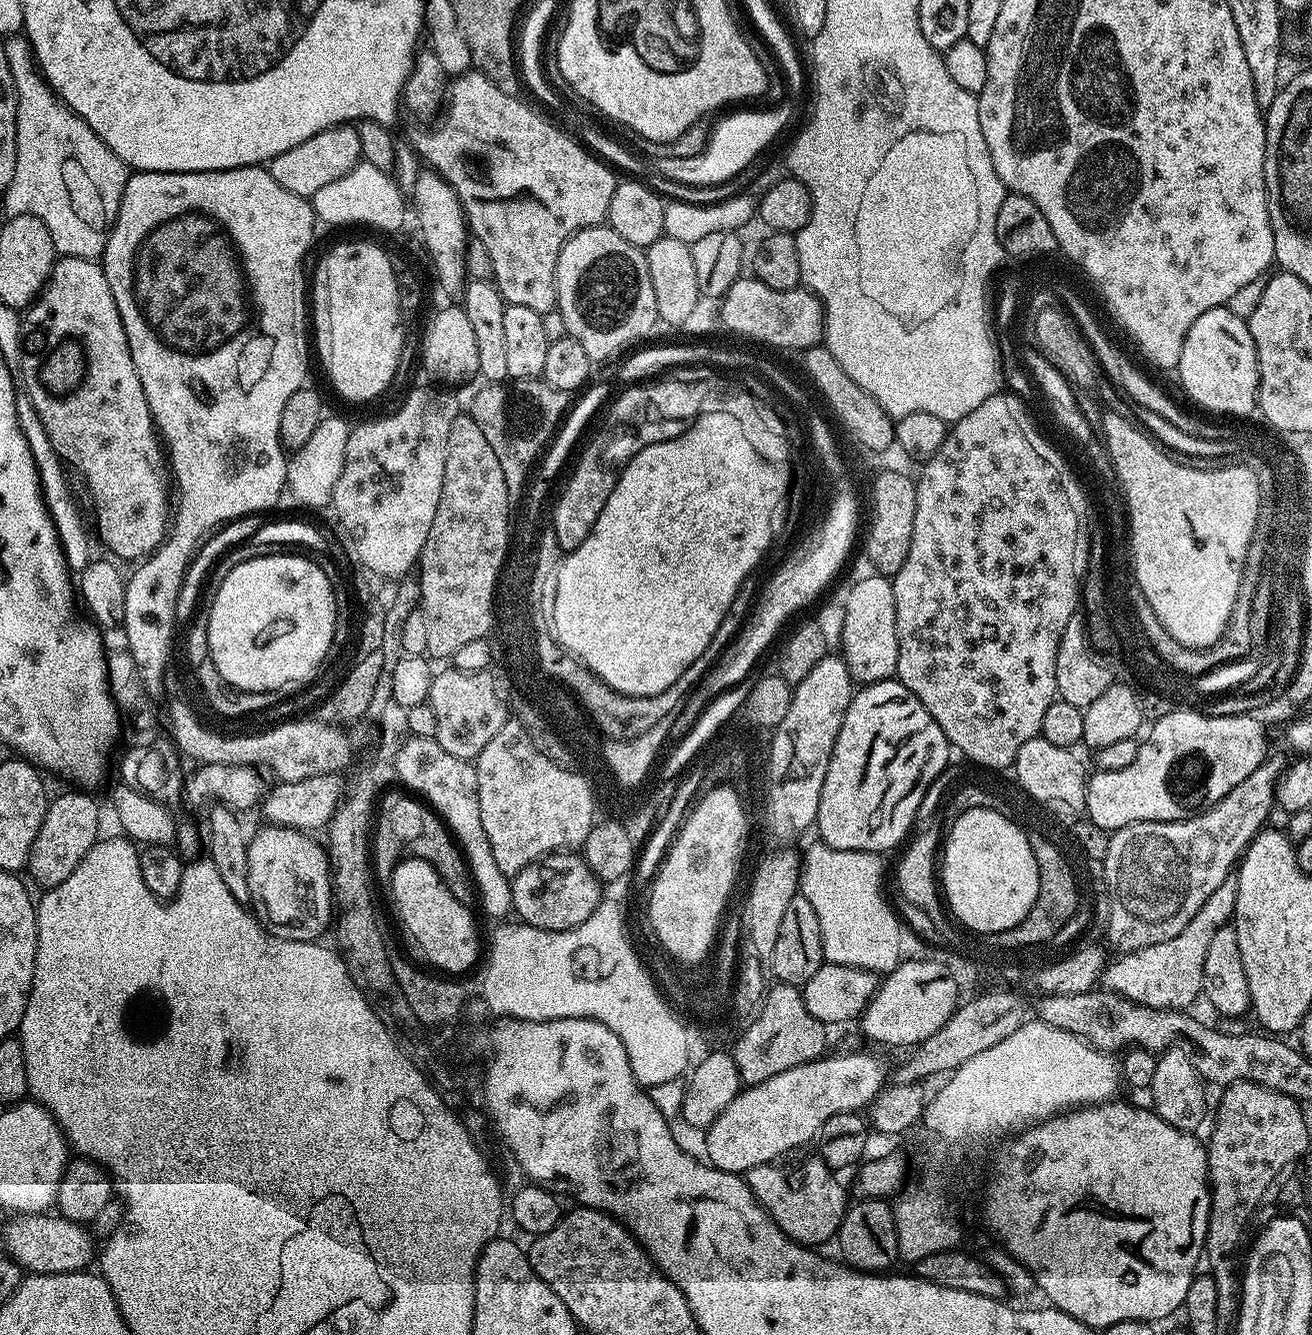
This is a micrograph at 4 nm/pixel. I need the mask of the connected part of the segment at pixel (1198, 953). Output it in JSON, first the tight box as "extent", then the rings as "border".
{"extent":[1101,874,1237,1011],"border":[[[1229,874],[1210,894],[1194,916],[1186,924],[1186,929],[1166,942],[1142,947],[1137,951],[1123,953],[1105,967],[1101,985],[1109,992],[1118,993],[1133,1004],[1144,1005],[1150,1009],[1181,1011],[1187,1009],[1203,993],[1204,966],[1207,949],[1221,926],[1234,917],[1237,904],[1237,878]]]}

